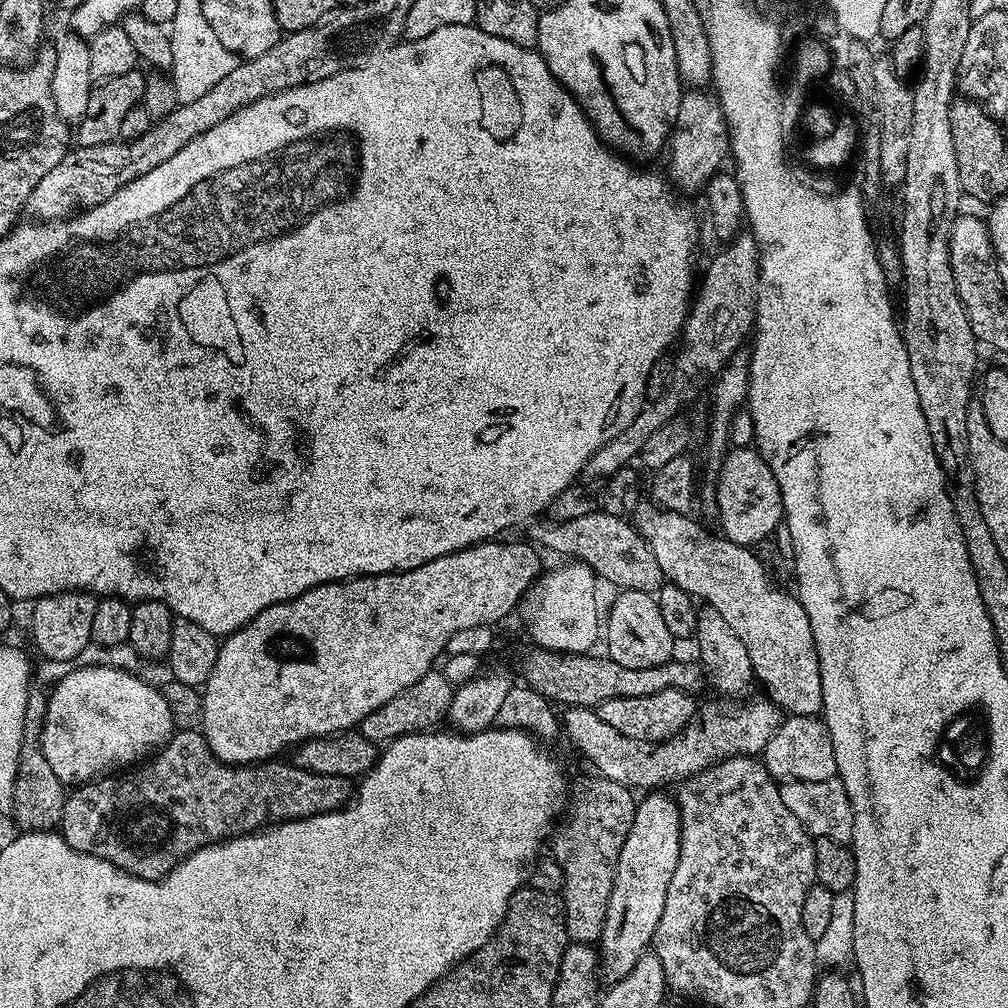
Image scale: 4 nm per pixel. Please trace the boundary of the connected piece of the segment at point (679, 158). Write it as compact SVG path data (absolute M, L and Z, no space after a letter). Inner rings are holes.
M688 90L681 95L678 114L674 117L674 127L666 140L668 152L668 172L671 183L681 193L699 193L708 181L721 171L723 160L730 156L728 127L715 95L704 90Z

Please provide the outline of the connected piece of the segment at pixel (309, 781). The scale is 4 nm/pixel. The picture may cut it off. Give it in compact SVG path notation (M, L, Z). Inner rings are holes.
M200 730L177 731L151 760L152 764L145 763L73 787L67 793L58 825L60 835L74 850L109 860L116 868L143 880L160 880L163 876L169 876L191 852L208 844L218 844L222 840L231 840L233 836L242 836L245 832L283 824L285 820L301 820L323 812L335 812L354 796L351 779L312 773L296 768L291 762L222 762L212 753Z

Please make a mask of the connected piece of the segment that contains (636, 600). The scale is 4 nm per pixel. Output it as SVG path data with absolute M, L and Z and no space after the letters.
M642 590L621 591L620 597L612 604L612 609L606 612L606 640L608 649L606 655L614 662L622 662L622 666L649 668L665 664L673 659L672 638L669 627L666 626L655 595Z

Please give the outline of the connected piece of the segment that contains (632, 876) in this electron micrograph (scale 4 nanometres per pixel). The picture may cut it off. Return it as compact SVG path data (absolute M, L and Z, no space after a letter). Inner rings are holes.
M652 790L639 797L634 822L626 842L622 842L622 854L618 854L606 922L598 941L598 968L608 982L626 978L640 955L655 941L662 906L666 906L666 890L670 890L670 878L674 878L674 866L678 866L680 806L664 792L667 791Z

